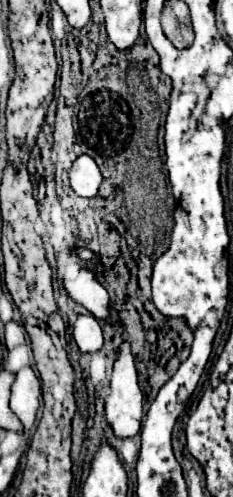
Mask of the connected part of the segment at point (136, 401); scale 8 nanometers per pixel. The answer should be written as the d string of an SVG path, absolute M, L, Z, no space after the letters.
M128 340L118 346L118 356L110 380L110 396L106 398L104 410L116 438L134 438L140 432L144 396L138 386L138 374Z

